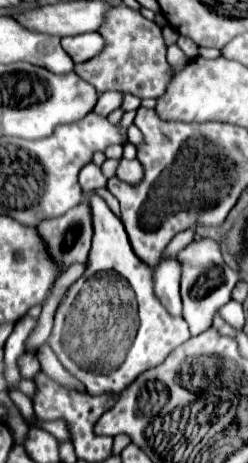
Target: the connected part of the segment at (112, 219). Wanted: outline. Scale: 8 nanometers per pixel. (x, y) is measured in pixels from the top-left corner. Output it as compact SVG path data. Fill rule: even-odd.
M90 196L90 206L94 236L88 266L86 272L68 288L66 298L58 306L48 344L62 362L62 366L86 384L86 390L90 390L88 394L98 396L108 390L122 392L126 386L130 386L132 380L136 380L138 374L164 362L174 348L178 348L182 342L190 338L190 332L184 318L172 316L154 296L152 268L134 254L122 220L106 206L106 202L100 196Z

